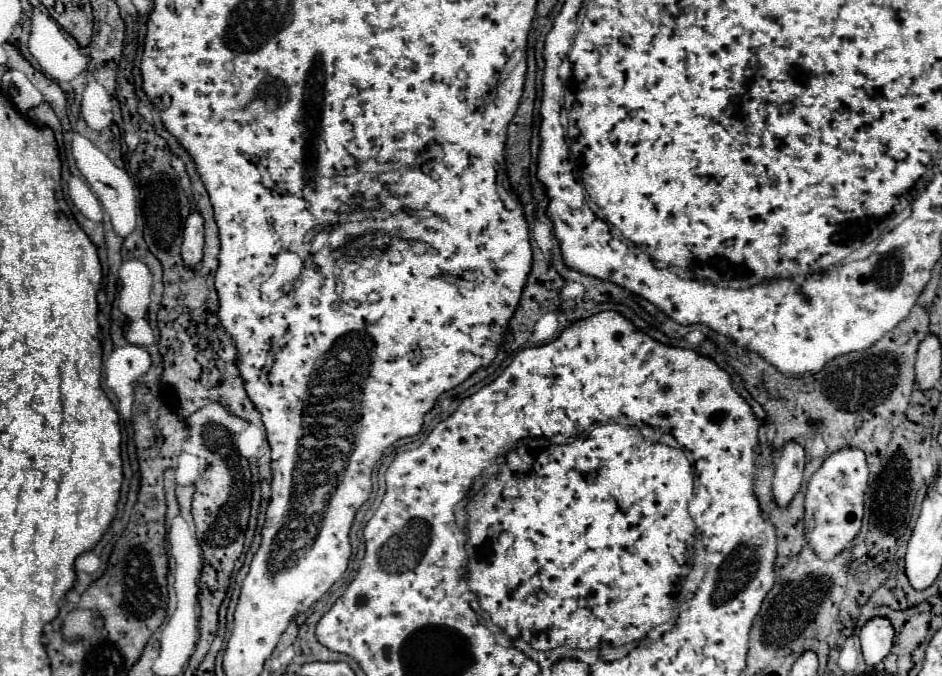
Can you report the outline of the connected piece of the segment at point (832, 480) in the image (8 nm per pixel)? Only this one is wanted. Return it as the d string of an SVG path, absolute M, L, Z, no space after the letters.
M842 448L830 454L816 470L806 490L806 540L822 560L842 552L862 526L864 490L868 484L866 454L860 448Z

